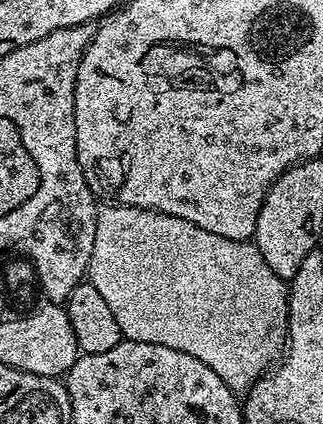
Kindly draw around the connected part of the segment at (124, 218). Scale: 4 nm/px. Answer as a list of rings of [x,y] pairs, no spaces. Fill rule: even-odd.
[[[117,203],[105,207],[98,211],[88,281],[108,302],[112,315],[116,315],[123,338],[184,351],[184,355],[200,359],[204,367],[212,367],[229,389],[249,390],[287,348],[290,320],[287,282],[264,263],[264,255],[260,255],[250,241],[212,235],[212,231],[188,223],[188,219],[161,213],[158,209]]]

